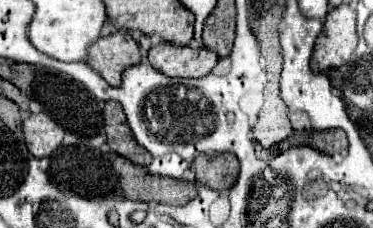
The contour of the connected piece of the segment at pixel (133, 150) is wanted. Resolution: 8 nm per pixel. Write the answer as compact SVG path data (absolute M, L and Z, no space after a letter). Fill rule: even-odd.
M108 101L104 107L104 129L108 135L108 145L114 153L130 159L134 165L150 165L152 157L146 149L142 149L130 135L130 129L126 125L126 117L122 113L122 107L116 101Z

